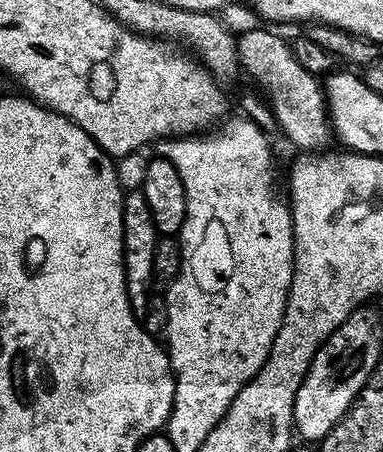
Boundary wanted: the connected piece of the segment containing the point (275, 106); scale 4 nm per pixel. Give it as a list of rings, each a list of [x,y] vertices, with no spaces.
[[[262,27],[266,29],[250,29],[247,33],[238,33],[236,40],[238,42],[238,63],[241,72],[247,73],[256,84],[259,85],[261,96],[268,102],[271,111],[274,113],[275,126],[298,148],[298,151],[318,151],[323,148],[326,140],[331,140],[332,130],[330,119],[326,112],[326,94],[324,85],[315,74],[309,73],[300,65],[299,60],[290,50],[290,41],[280,34],[273,33],[273,28]]]

